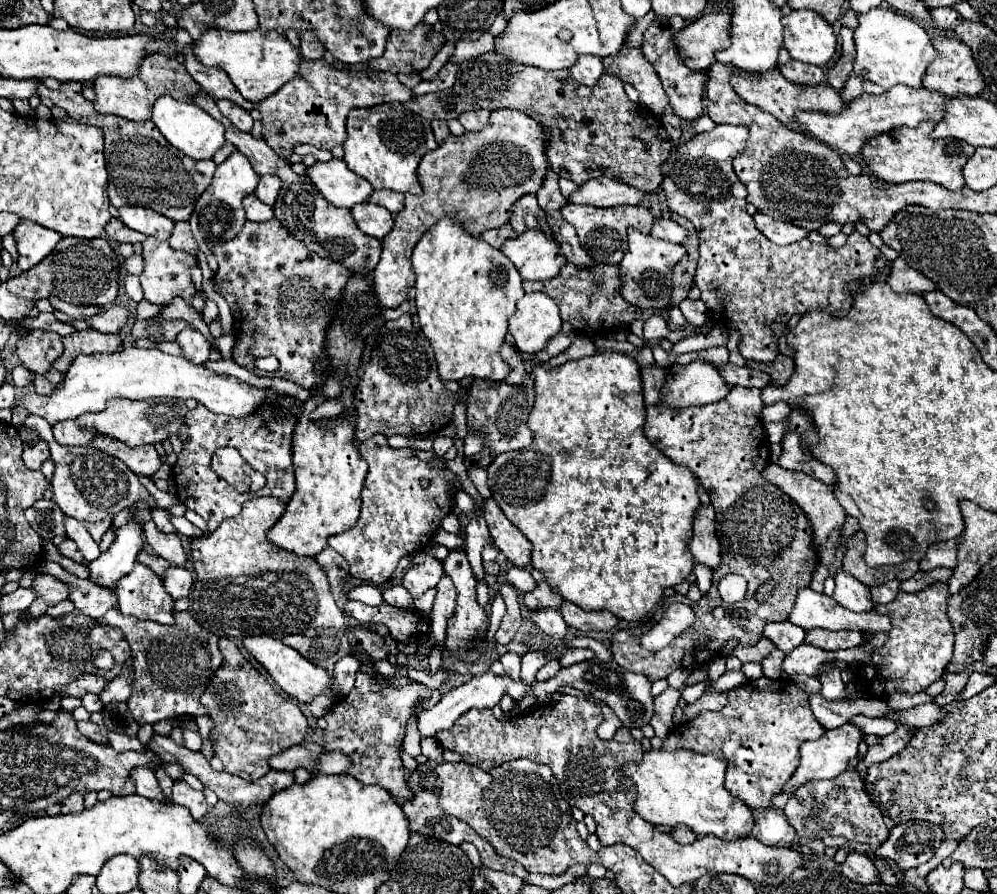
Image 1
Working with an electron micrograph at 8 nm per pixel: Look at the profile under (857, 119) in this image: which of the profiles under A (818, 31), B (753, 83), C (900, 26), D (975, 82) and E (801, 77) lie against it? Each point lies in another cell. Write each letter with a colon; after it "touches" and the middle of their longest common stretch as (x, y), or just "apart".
A: apart
B: touches (816, 112)
C: touches (905, 85)
D: touches (937, 90)
E: apart

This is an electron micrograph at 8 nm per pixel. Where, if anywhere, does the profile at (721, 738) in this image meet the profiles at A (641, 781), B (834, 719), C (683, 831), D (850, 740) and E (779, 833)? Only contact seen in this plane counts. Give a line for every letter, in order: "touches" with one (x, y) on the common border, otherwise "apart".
A: touches (725, 770)
B: touches (814, 715)
C: apart
D: touches (799, 757)
E: touches (760, 807)

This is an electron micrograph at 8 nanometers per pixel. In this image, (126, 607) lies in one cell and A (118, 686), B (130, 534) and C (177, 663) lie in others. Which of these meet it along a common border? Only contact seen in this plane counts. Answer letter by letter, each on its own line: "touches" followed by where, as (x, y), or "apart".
A: apart
B: touches (125, 576)
C: touches (148, 619)

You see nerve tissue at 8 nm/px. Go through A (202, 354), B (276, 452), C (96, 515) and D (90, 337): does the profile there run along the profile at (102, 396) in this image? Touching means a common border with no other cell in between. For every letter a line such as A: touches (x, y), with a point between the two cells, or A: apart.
A: touches (191, 361)
B: touches (238, 417)
C: touches (42, 418)
D: touches (90, 354)

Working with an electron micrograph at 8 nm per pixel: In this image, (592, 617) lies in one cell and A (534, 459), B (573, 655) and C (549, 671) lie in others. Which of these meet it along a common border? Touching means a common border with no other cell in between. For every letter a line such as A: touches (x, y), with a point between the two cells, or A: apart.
A: touches (592, 610)
B: apart
C: apart

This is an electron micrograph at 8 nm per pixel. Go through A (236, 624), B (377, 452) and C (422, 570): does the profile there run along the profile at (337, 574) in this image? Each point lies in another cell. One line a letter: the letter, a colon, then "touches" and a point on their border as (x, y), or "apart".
A: touches (324, 570)
B: touches (342, 556)
C: apart

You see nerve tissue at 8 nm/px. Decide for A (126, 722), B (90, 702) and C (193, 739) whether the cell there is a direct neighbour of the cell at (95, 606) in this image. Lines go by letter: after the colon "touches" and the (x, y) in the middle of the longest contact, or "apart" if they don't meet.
A: apart
B: apart
C: apart

